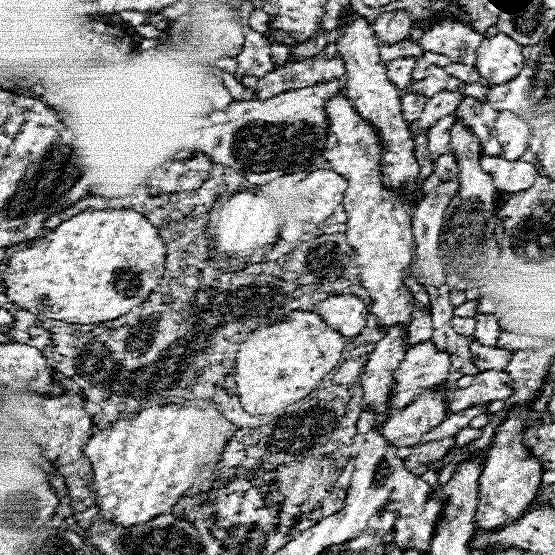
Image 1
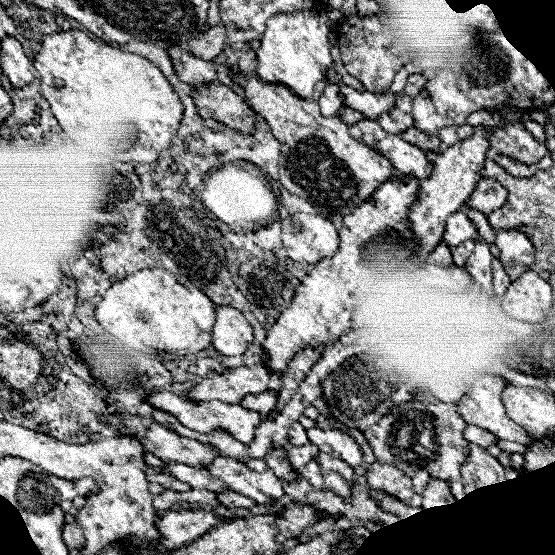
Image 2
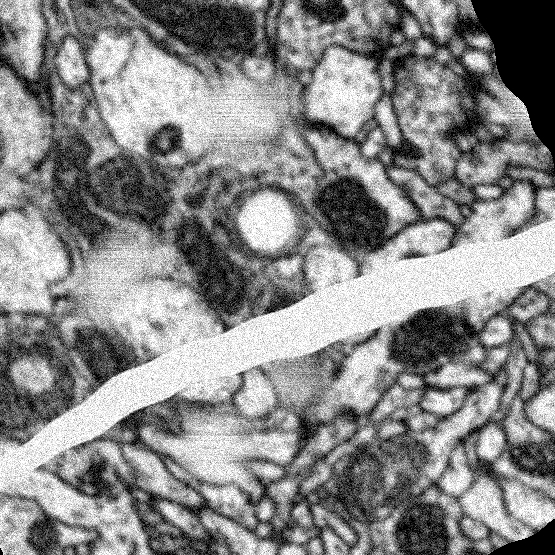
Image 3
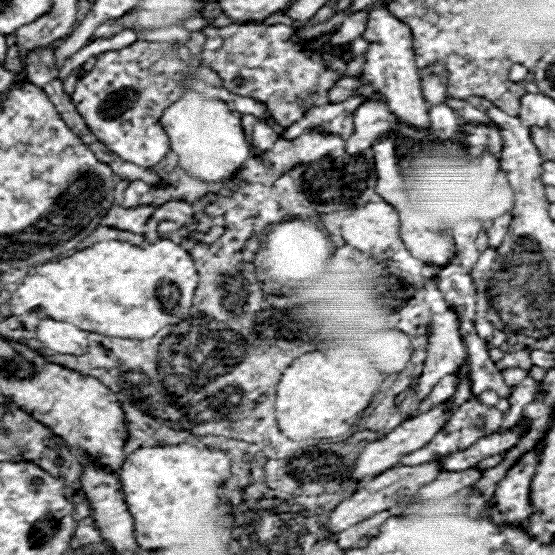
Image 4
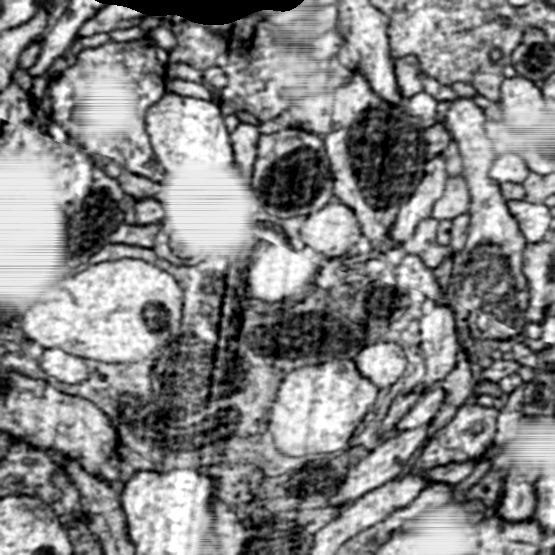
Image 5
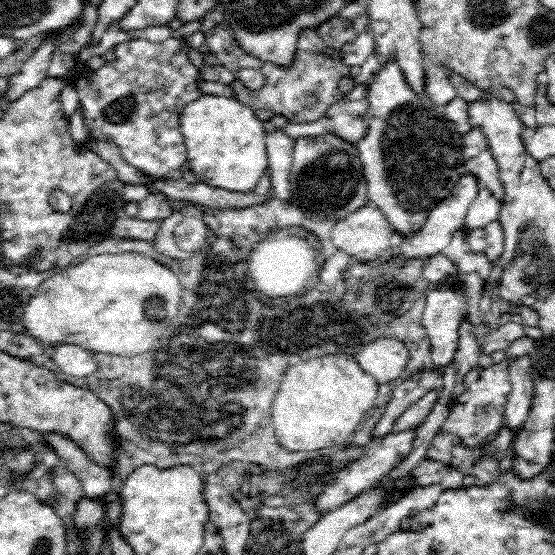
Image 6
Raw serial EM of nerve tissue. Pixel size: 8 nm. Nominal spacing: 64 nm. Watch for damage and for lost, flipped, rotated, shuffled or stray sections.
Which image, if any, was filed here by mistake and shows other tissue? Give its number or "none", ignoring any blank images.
none

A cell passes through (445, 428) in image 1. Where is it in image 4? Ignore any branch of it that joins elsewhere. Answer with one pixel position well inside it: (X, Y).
(446, 484)

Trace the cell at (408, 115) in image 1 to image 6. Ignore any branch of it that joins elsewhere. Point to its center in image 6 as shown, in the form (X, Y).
(475, 142)

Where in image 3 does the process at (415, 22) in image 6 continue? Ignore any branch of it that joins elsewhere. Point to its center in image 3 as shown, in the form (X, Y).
(483, 235)

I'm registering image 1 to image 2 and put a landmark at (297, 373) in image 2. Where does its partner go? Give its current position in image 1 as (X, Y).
(416, 289)

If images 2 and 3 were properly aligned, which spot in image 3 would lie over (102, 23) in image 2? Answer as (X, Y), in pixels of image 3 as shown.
(163, 29)

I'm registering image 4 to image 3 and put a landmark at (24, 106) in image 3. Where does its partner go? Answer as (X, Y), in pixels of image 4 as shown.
(67, 397)

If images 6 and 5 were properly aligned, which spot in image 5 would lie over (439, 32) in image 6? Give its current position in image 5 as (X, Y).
(403, 28)

